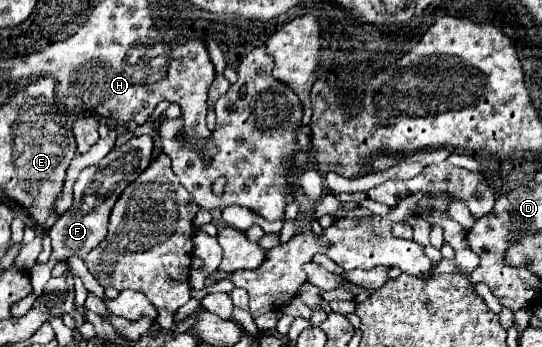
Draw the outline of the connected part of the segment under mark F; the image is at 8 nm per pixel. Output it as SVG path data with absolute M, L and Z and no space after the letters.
M140 135L132 137L126 145L122 145L116 151L110 151L98 165L86 167L78 181L74 183L74 203L72 207L58 217L58 221L52 225L48 231L52 239L52 259L68 259L70 255L78 255L84 259L90 249L94 249L104 237L106 237L106 227L108 227L108 215L122 195L122 191L150 165L150 155L152 155L152 137L150 135Z

